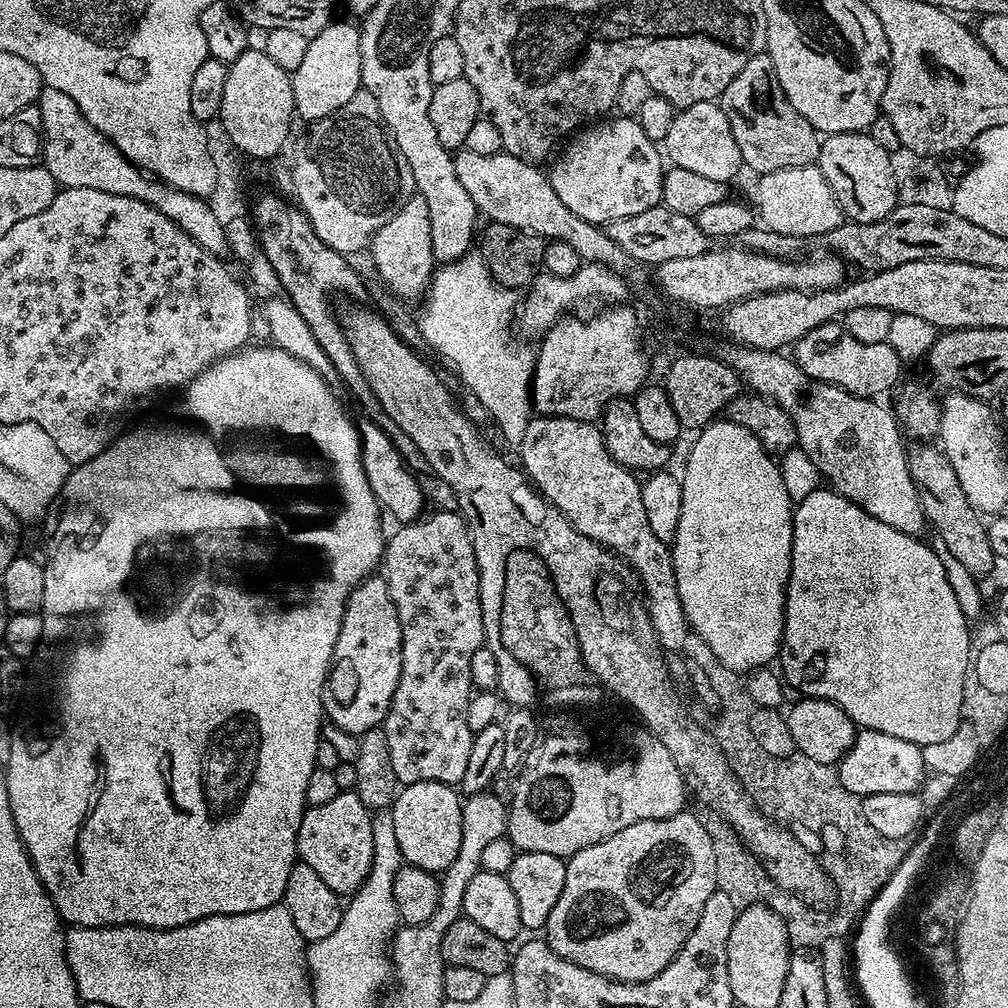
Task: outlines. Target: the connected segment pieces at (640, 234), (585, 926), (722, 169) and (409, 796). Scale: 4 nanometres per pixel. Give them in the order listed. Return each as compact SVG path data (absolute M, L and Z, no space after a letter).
M663 206L646 209L630 217L614 218L603 225L603 230L641 266L647 266L647 264L655 266L662 262L671 262L673 258L694 258L697 254L712 251L714 247L713 240L706 234L702 234L702 230L698 230L693 217L674 214L674 210Z
M683 810L666 818L639 820L610 838L578 850L566 860L566 886L546 925L548 945L559 956L591 972L637 984L654 978L682 950L698 926L706 898L717 892L714 846L695 811Z
M715 100L694 102L694 106L679 109L670 122L670 130L666 130L662 152L669 161L672 159L671 163L675 167L714 178L714 182L728 184L742 172L738 142L734 142L734 130L730 130L730 122L726 122L726 114Z
M414 782L403 785L396 793L390 811L394 818L394 834L398 837L398 846L404 855L404 864L443 874L450 862L454 862L462 842L463 809L461 793L451 784Z

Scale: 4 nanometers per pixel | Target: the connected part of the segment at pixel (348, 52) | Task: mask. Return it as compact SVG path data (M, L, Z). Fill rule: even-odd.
M329 22L318 35L309 39L304 61L298 65L296 72L291 73L296 116L304 119L304 122L321 120L334 114L346 106L346 102L350 102L350 98L354 98L354 94L362 88L359 27L355 23L336 23Z

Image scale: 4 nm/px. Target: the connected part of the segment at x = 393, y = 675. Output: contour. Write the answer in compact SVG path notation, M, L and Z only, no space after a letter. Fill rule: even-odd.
M383 575L367 576L348 596L324 683L324 714L334 725L361 734L384 723L402 674L402 626Z

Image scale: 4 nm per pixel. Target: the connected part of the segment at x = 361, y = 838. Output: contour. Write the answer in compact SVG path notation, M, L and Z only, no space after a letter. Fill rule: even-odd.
M354 790L341 791L334 798L330 798L330 802L322 802L322 806L308 806L304 809L304 817L296 835L296 855L306 866L314 866L315 872L322 877L322 882L326 882L326 886L330 886L330 890L334 890L341 898L351 897L353 892L357 892L372 869L374 862L372 818L373 813Z

